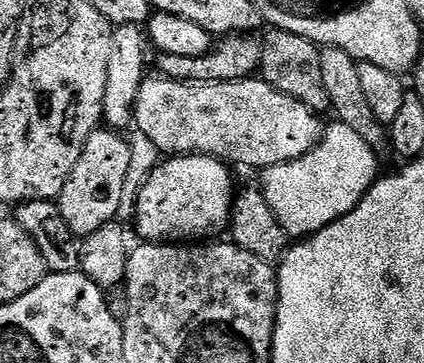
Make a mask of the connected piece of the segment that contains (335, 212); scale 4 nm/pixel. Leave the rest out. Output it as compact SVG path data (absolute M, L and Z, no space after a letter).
M338 121L332 123L332 127L330 124L324 130L322 139L309 153L293 161L285 161L281 165L273 165L262 172L261 190L265 201L269 201L269 209L273 209L277 221L281 221L281 227L285 229L287 236L295 241L302 241L309 235L316 235L321 229L333 225L341 217L354 211L356 205L362 201L365 193L369 193L369 189L381 175L380 156L371 148L369 141L365 141L361 133L349 129L349 125Z

